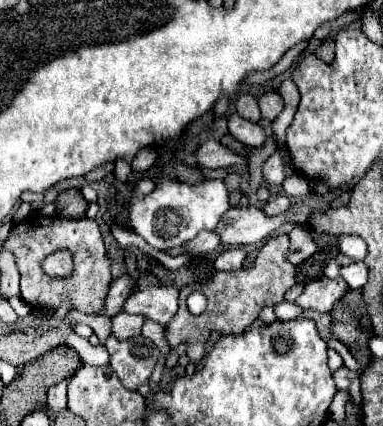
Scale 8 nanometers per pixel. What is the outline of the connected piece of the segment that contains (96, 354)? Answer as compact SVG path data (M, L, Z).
M75 333L69 337L67 345L79 353L83 363L89 363L89 365L107 365L109 363L110 355L105 347L101 347L101 345L93 347L93 345L89 345L87 339L83 339Z

